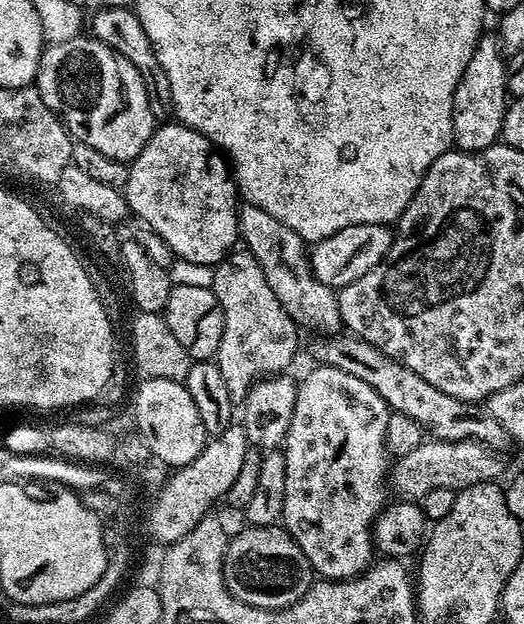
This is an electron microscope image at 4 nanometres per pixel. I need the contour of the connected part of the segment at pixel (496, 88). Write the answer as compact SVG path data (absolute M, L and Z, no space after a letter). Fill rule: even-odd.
M486 34L478 41L472 62L464 66L464 74L456 86L454 117L452 118L453 147L459 152L479 152L491 148L502 135L502 123L508 103L504 53L497 35Z

